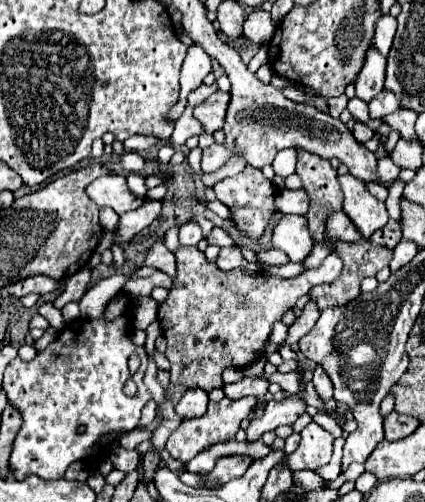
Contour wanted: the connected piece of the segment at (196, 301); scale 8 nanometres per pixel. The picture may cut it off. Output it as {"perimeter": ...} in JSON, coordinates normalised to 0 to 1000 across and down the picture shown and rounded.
{"perimeter":[[[428,490],[414,502],[414,530],[419,530],[419,554],[409,558],[409,570],[400,574],[395,594],[372,614],[372,641],[381,653],[381,669],[395,681],[395,693],[386,705],[400,721],[400,765],[386,773],[391,797],[381,805],[372,805],[372,817],[367,817],[367,825],[376,829],[376,841],[353,873],[353,880],[362,884],[362,900],[344,900],[329,920],[334,944],[339,944],[339,952],[334,952],[339,968],[348,968],[353,956],[362,952],[362,940],[376,924],[376,900],[391,888],[395,865],[405,865],[405,857],[414,857],[414,845],[428,841],[409,821],[409,809],[424,797],[424,785],[433,785],[433,777],[442,777],[452,769],[466,769],[475,777],[522,773],[527,769],[522,737],[532,729],[574,733],[574,729],[593,725],[621,701],[640,645],[649,637],[659,637],[678,614],[692,614],[701,594],[711,594],[729,574],[739,574],[748,566],[786,562],[805,538],[800,514],[791,506],[776,506],[748,534],[725,538],[696,554],[640,554],[631,546],[574,546],[569,538],[527,542],[508,530],[508,522],[489,522],[480,502],[471,502],[461,490],[442,490],[442,494]]]}

